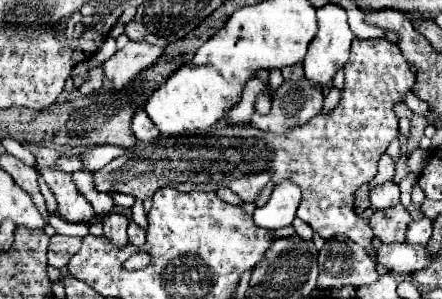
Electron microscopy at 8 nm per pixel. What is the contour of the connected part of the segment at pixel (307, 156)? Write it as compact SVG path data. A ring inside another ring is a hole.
M386 38L378 40L352 40L350 58L344 66L346 84L342 90L342 98L336 104L330 114L318 114L312 118L312 122L306 122L304 126L296 130L288 130L288 134L268 134L264 130L256 130L252 126L238 128L218 128L206 134L200 134L200 144L192 144L186 138L164 138L160 136L152 144L146 144L144 148L138 148L136 154L120 156L118 160L112 160L104 168L98 170L94 188L98 192L122 192L132 194L140 200L146 200L148 196L154 196L158 188L172 186L180 192L214 192L218 188L230 188L234 194L242 198L242 202L256 202L260 192L272 182L280 184L284 180L296 182L302 190L302 202L300 202L300 220L304 220L316 234L322 238L334 238L334 236L348 236L350 240L358 242L360 246L368 246L372 240L372 228L366 220L358 218L354 212L354 192L360 184L370 182L376 176L376 162L386 152L392 138L396 138L398 130L398 118L392 112L392 106L400 102L404 92L412 90L414 84L414 72L410 70L408 62L402 58L402 52L396 44L388 42Z

